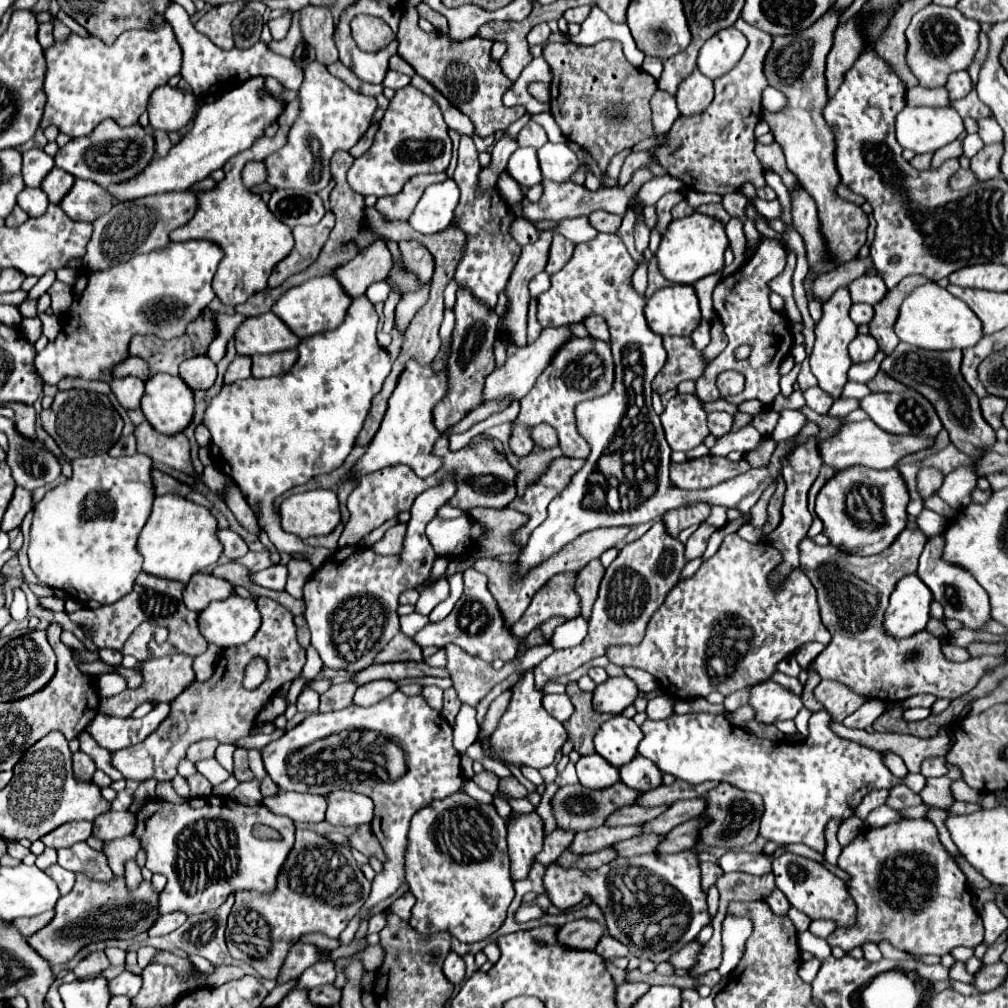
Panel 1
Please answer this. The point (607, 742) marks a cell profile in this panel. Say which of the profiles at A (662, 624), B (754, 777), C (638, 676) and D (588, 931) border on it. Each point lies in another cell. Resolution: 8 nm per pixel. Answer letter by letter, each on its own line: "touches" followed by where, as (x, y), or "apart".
A: apart
B: touches (640, 739)
C: apart
D: apart

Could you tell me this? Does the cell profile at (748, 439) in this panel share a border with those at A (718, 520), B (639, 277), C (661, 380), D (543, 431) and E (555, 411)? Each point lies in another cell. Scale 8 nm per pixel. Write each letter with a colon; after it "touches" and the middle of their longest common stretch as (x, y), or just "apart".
A: apart
B: apart
C: apart
D: apart
E: apart

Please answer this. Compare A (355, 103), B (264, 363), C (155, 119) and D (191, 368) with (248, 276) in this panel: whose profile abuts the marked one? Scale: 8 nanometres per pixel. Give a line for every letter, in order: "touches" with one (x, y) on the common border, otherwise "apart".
A: touches (287, 132)
B: apart
C: apart
D: apart

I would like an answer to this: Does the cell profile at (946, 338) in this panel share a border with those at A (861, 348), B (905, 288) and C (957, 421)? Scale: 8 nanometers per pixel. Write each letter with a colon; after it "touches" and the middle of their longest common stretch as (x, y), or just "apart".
A: apart
B: touches (898, 311)
C: touches (929, 349)

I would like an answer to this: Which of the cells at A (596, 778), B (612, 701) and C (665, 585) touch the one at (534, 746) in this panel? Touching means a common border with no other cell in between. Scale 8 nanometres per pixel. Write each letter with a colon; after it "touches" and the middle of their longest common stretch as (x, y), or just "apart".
A: apart
B: apart
C: touches (534, 682)

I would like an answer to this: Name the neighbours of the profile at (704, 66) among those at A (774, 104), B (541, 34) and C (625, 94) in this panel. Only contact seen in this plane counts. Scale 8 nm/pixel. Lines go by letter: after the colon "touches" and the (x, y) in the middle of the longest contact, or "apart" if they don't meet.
A: apart
B: apart
C: apart

